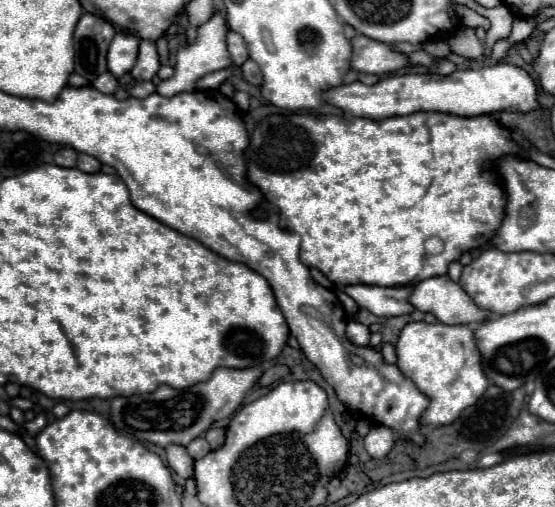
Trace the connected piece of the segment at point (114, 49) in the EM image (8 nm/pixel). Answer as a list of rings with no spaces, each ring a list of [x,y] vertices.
[[[118,31],[112,39],[112,45],[108,49],[108,69],[116,77],[126,75],[138,57],[138,45],[140,39],[128,31]]]

